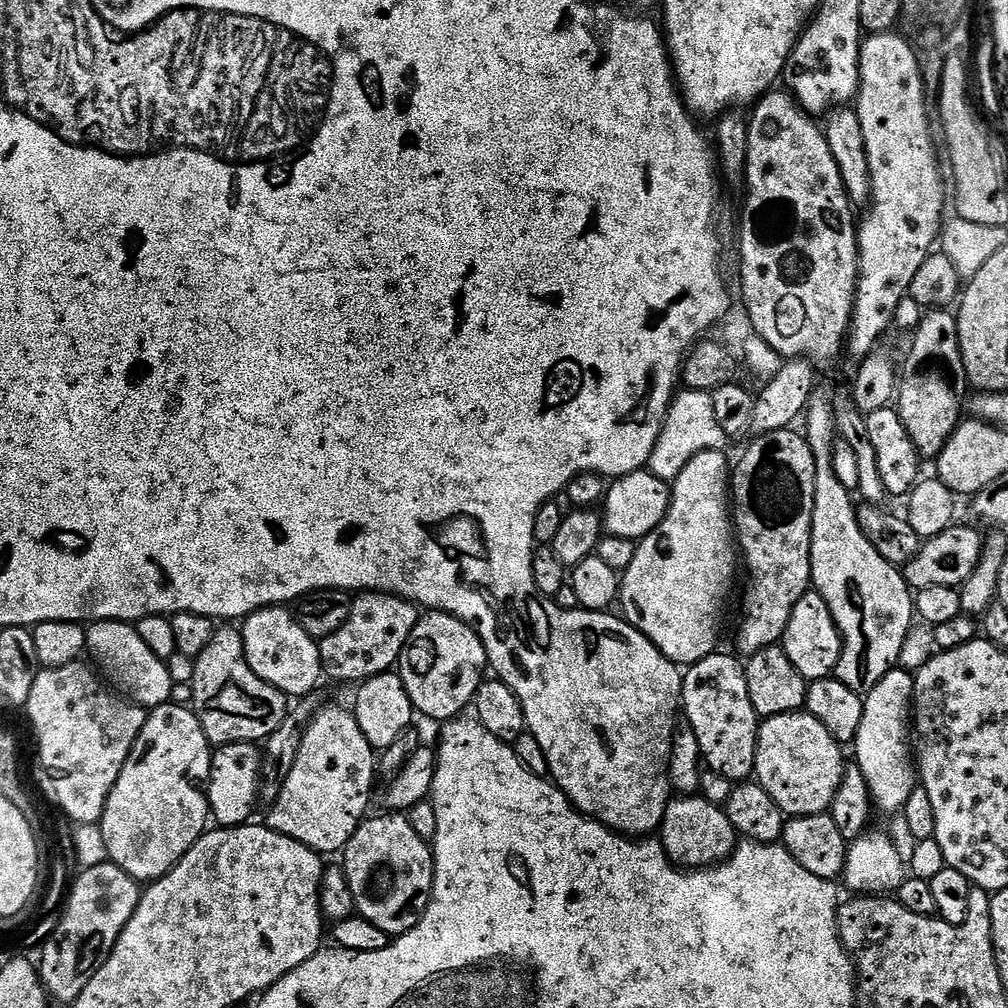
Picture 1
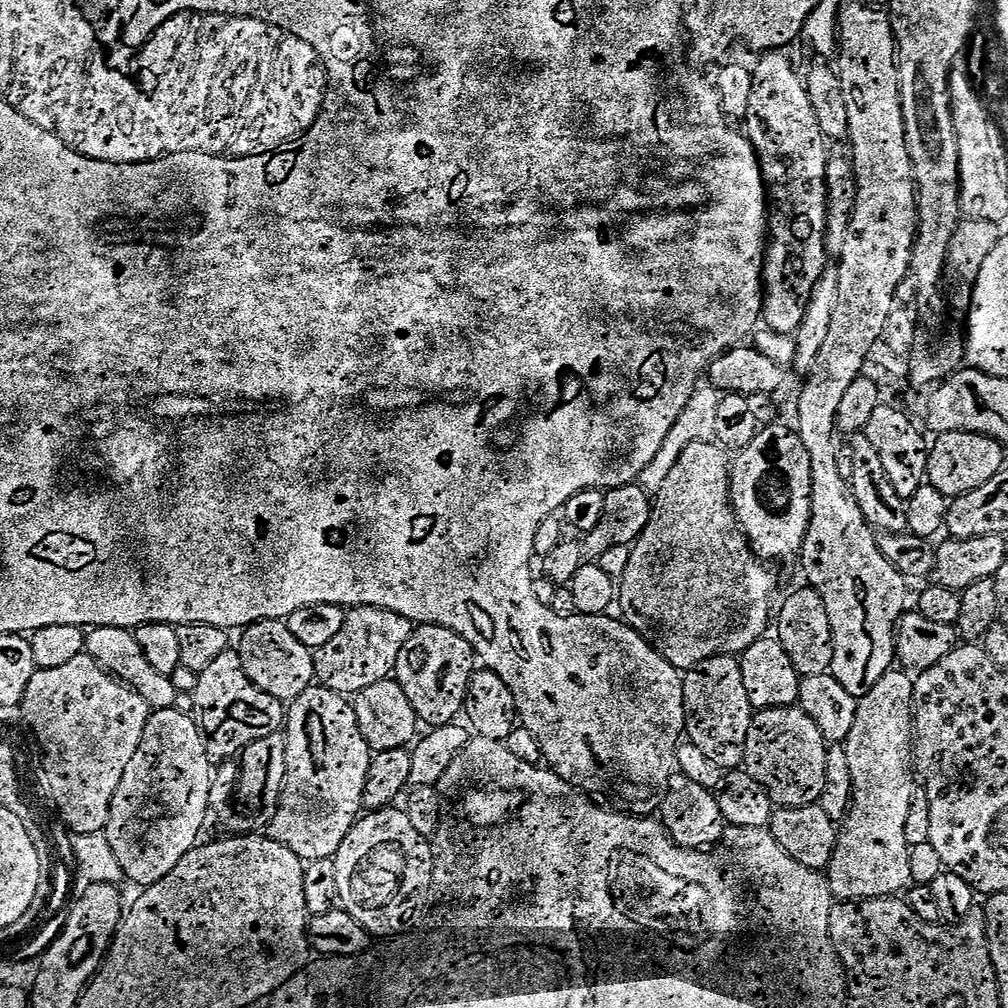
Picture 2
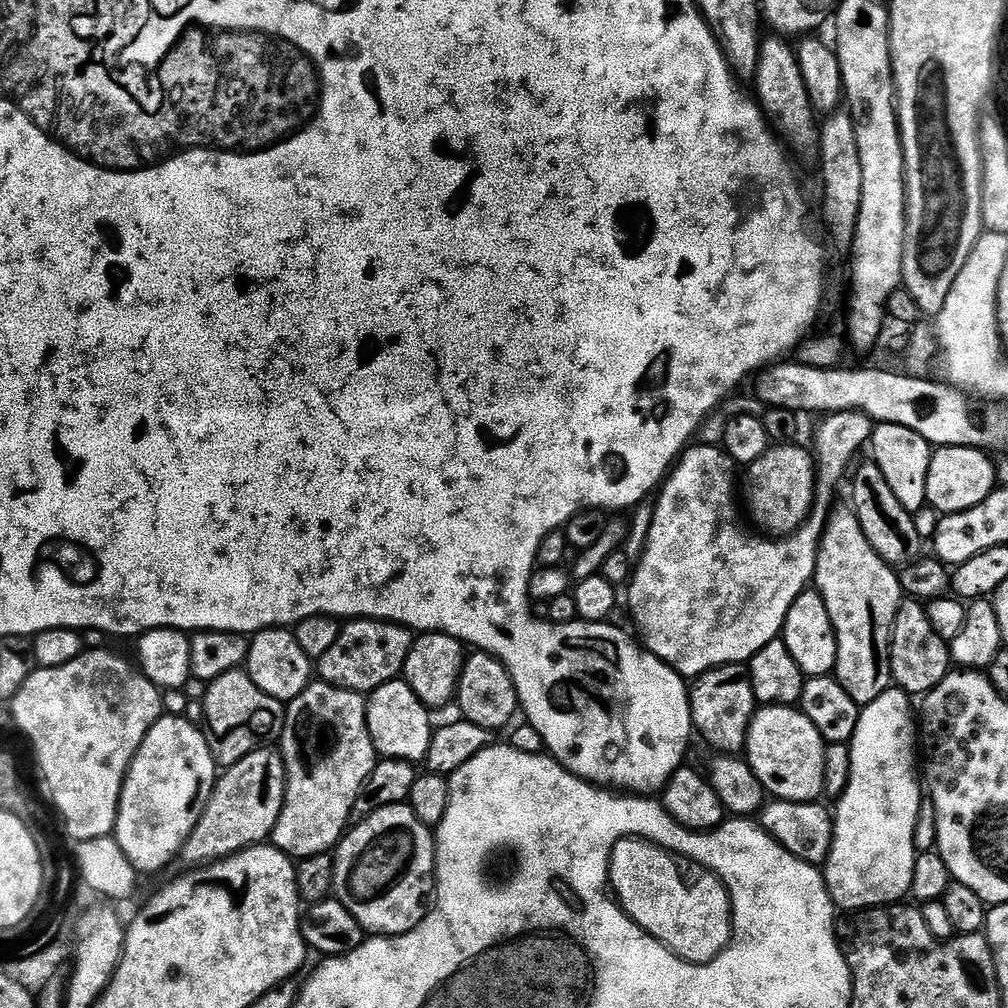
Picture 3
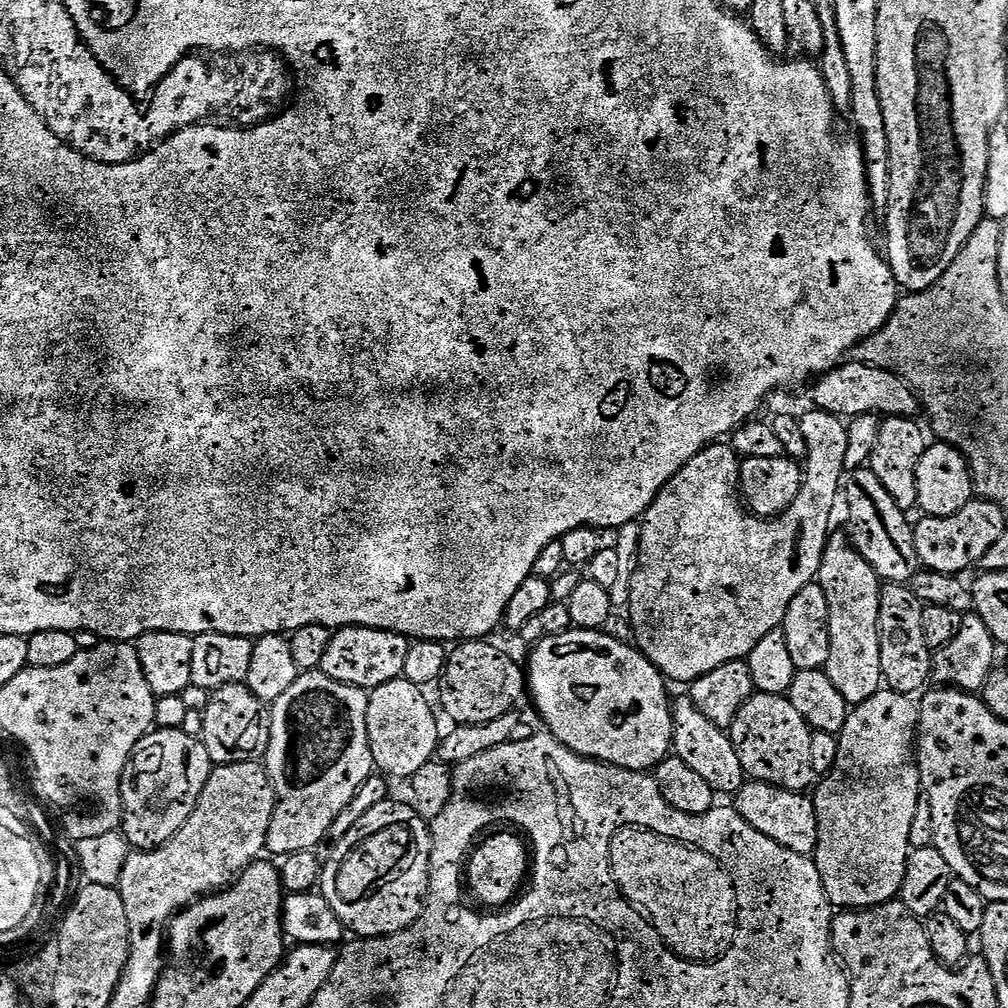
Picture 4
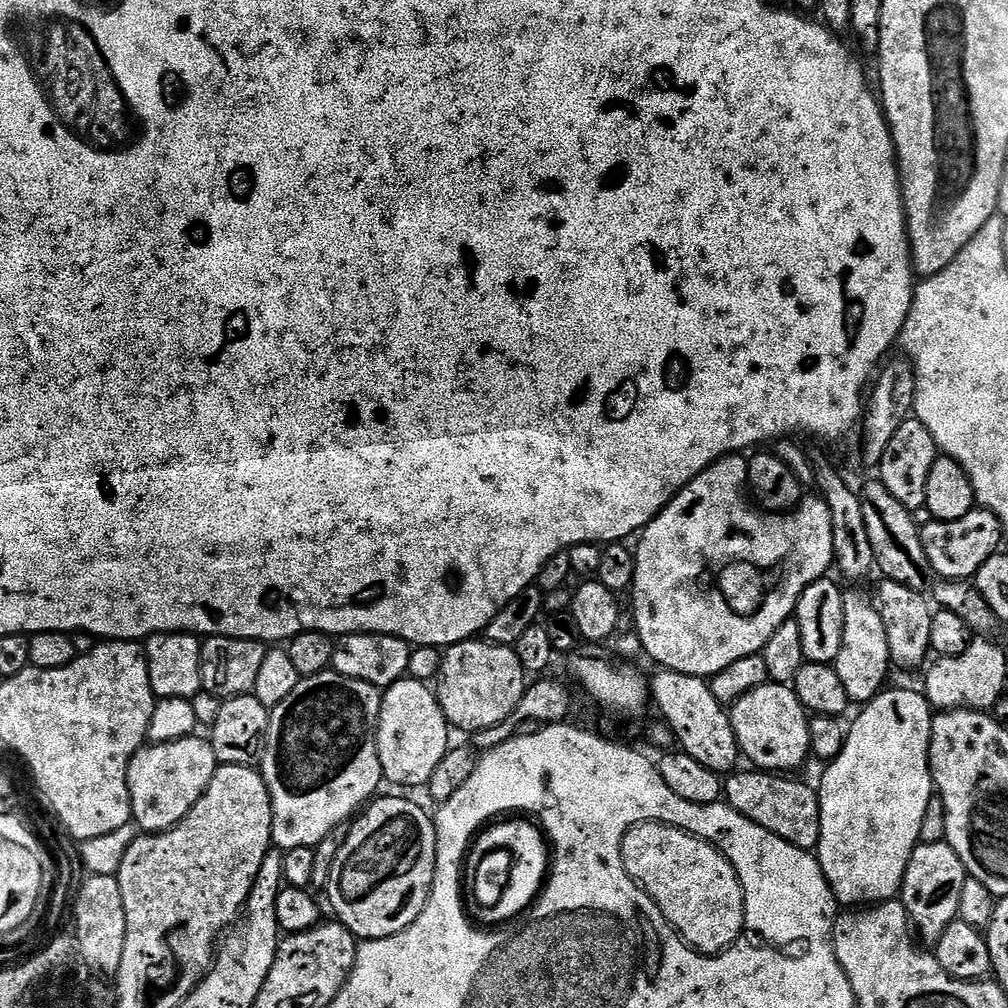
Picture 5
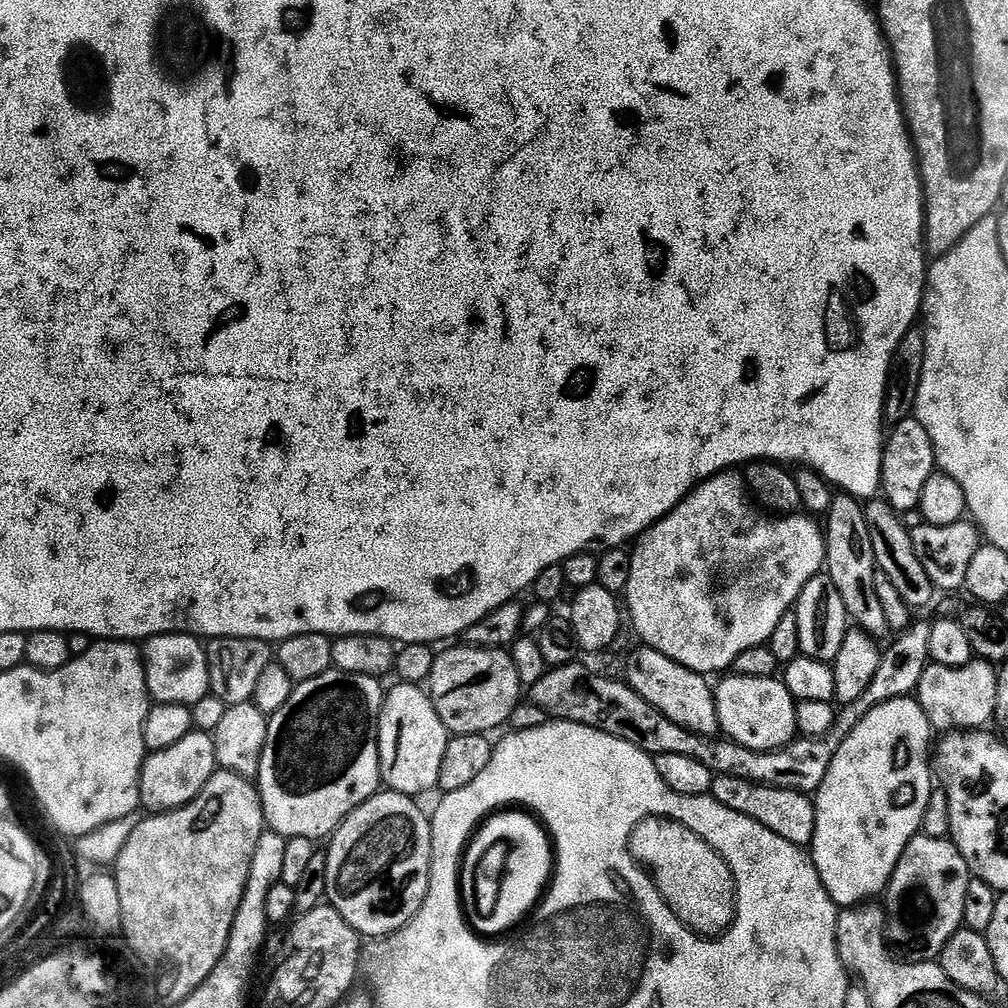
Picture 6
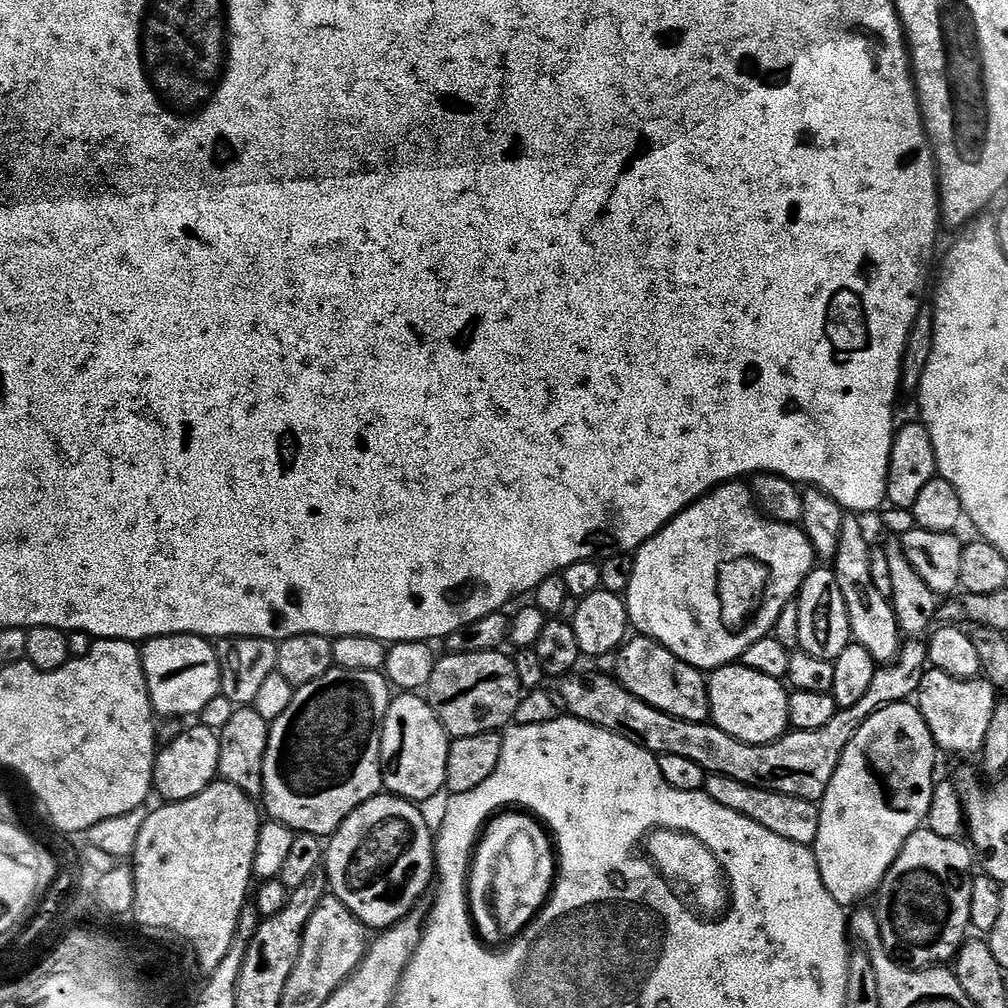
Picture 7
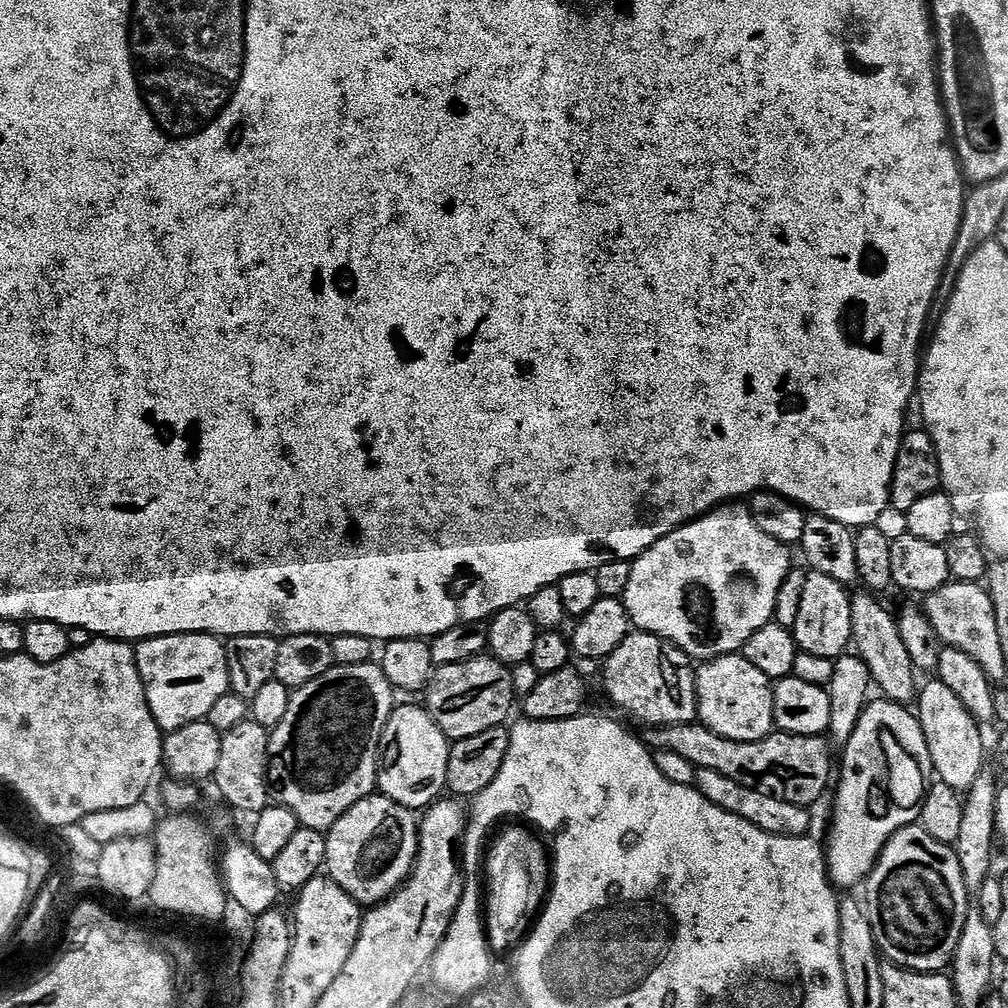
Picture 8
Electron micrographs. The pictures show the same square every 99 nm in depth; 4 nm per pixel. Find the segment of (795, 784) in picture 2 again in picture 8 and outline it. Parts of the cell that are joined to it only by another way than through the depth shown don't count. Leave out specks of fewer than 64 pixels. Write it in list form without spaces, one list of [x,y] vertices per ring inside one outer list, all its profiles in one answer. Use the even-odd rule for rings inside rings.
[[[743,654],[718,656],[715,660],[701,663],[695,669],[696,674],[696,710],[699,723],[706,725],[714,734],[738,742],[754,742],[772,735],[776,719],[774,718],[774,684],[758,666],[753,666]]]

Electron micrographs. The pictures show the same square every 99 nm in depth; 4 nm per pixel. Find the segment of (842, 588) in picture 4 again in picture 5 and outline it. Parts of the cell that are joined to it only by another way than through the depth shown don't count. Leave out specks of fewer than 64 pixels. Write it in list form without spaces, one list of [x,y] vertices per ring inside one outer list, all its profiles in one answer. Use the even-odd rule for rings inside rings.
[[[844,592],[844,629],[842,646],[838,650],[835,670],[846,686],[846,694],[853,705],[863,706],[885,687],[884,679],[892,664],[890,646],[886,638],[886,625],[880,617],[880,608],[872,605],[860,592]]]

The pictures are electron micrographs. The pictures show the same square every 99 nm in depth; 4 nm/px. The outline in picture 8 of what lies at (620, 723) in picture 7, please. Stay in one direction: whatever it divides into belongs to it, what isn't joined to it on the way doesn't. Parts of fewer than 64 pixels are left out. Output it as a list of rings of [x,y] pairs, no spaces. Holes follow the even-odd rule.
[[[699,722],[665,728],[652,726],[645,732],[648,733],[643,733],[642,739],[653,750],[670,750],[670,754],[686,758],[696,769],[714,770],[750,790],[758,790],[758,794],[770,794],[770,798],[782,798],[782,802],[794,802],[803,808],[811,809],[812,804],[818,803],[828,783],[830,788],[834,780],[834,748],[824,736],[795,736],[776,730],[761,740],[738,742],[714,734],[714,730]]]

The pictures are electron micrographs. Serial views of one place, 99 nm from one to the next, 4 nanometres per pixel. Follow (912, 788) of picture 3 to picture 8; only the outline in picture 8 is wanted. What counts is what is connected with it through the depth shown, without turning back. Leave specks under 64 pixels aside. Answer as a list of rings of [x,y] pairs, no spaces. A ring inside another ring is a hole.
[[[883,698],[873,699],[860,715],[854,734],[843,745],[844,765],[838,768],[836,809],[832,812],[832,845],[829,843],[826,848],[828,875],[837,889],[852,890],[855,884],[863,885],[892,835],[920,819],[920,811],[933,783],[934,773],[922,726],[919,719],[908,711],[903,704],[894,704]]]

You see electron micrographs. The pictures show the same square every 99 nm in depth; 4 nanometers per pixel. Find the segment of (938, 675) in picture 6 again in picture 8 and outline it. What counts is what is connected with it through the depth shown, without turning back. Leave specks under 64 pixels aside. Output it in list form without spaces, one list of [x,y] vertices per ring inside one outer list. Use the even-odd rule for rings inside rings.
[[[940,679],[929,680],[932,681],[925,688],[923,685],[918,692],[918,719],[924,731],[926,746],[930,750],[932,771],[938,777],[939,783],[957,790],[967,790],[974,786],[978,774],[986,767],[981,725],[962,704],[961,699]]]

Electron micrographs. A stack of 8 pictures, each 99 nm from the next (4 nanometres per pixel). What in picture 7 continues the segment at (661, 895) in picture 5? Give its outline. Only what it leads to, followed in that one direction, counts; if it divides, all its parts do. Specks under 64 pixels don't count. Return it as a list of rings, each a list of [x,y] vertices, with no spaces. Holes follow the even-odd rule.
[[[658,828],[655,832],[648,833],[646,852],[660,875],[697,913],[716,918],[729,907],[730,889],[724,868],[718,858],[714,858],[714,854],[706,846],[702,846],[702,842],[698,842],[698,838],[688,832]]]

